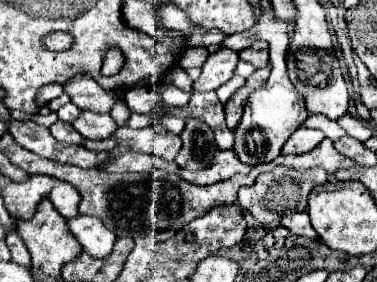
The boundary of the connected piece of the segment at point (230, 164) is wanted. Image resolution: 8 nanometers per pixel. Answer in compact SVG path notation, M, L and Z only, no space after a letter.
M219 149L217 151L217 161L213 161L209 167L199 169L199 171L181 169L179 175L183 175L185 181L195 183L195 185L211 185L211 183L229 179L235 173L249 173L249 171L251 171L251 165L241 163L233 149L227 149L227 151L221 151Z

